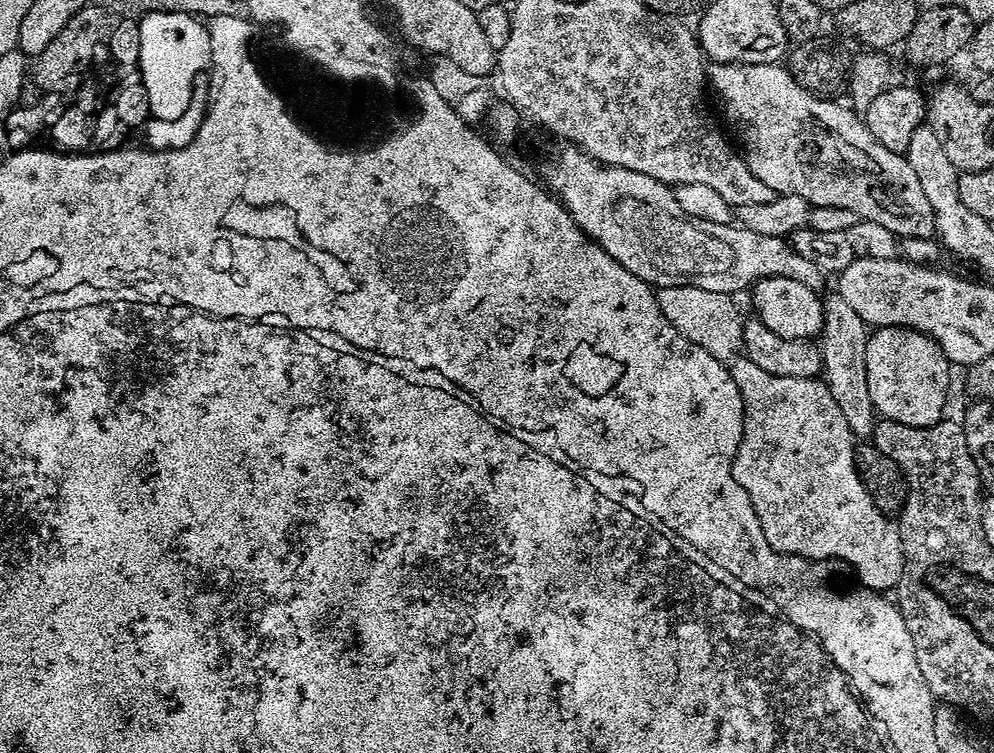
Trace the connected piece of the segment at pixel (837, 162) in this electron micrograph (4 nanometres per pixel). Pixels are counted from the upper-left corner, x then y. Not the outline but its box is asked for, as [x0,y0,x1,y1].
[710,64,936,238]

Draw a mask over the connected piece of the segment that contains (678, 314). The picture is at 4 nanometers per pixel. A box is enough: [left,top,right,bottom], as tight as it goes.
[656,286,744,362]

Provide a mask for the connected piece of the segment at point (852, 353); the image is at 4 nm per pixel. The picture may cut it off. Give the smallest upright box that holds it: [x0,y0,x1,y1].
[818,298,878,437]

